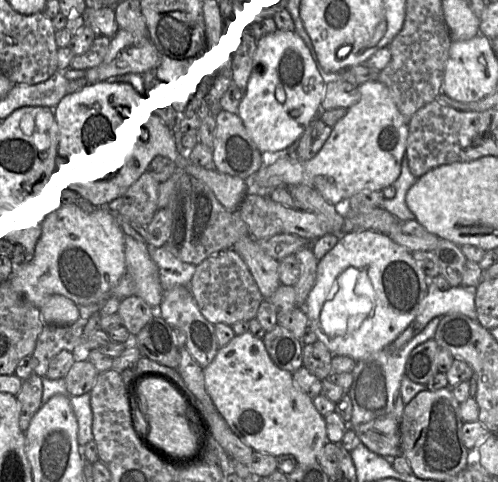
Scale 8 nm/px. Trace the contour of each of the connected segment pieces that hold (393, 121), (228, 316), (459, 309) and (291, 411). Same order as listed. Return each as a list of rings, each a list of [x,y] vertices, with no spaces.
[[[380,81],[362,83],[359,100],[348,108],[346,115],[332,127],[329,138],[317,155],[307,161],[299,160],[294,155],[299,141],[295,142],[291,145],[291,151],[285,156],[272,165],[263,165],[262,163],[258,171],[245,179],[247,194],[265,195],[275,187],[302,184],[315,189],[324,199],[335,205],[359,192],[382,191],[386,187],[392,186],[401,174],[408,133],[408,123],[398,110],[387,85]]]
[[[233,248],[214,253],[196,265],[188,287],[202,315],[213,324],[249,321],[265,300],[248,266]]]
[[[428,280],[427,296],[420,313],[386,349],[390,349],[391,352],[395,353],[399,352],[434,318],[441,318],[447,314],[461,313],[473,320],[477,320],[475,296],[476,287],[464,287],[461,285],[451,287],[447,291],[440,291],[432,281]]]
[[[249,331],[235,335],[204,368],[204,382],[232,432],[254,451],[275,457],[293,455],[298,465],[318,461],[318,454],[329,441],[325,419],[296,385],[292,373],[272,361],[260,338]]]

